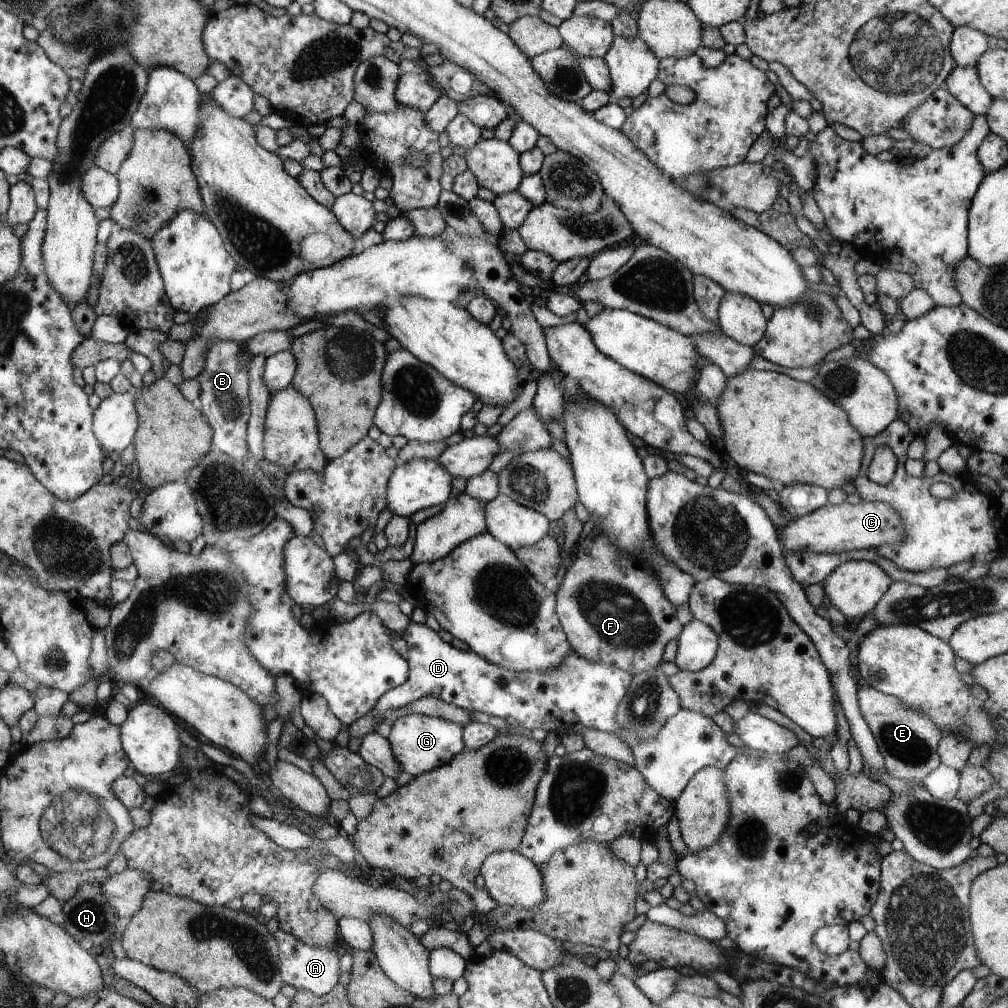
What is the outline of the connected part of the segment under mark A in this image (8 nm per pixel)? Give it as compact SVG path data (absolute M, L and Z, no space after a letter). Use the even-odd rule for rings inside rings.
M280 929L273 935L280 944L280 969L286 984L290 984L296 989L309 990L318 996L328 995L337 986L336 982L338 982L338 976L340 976L340 966L338 966L340 956L336 954L338 949L328 950L326 947L307 945L293 934Z

